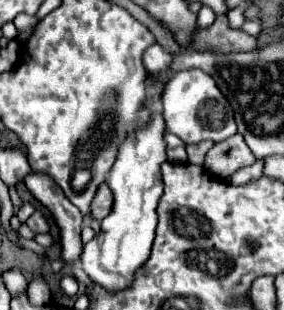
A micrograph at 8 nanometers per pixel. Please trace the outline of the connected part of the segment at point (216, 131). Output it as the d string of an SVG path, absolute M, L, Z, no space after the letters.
M181 70L167 80L167 88L163 88L163 116L167 124L167 132L177 134L185 144L197 144L203 140L221 142L229 136L237 134L237 124L233 120L231 106L225 96L217 88L215 80L203 70Z

